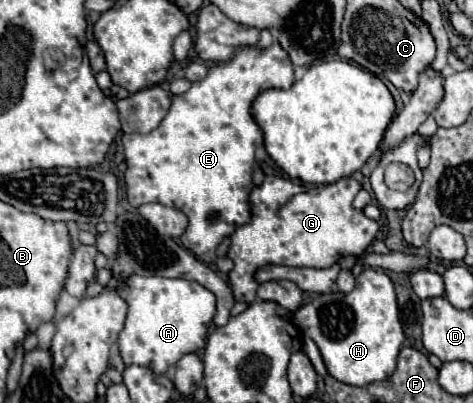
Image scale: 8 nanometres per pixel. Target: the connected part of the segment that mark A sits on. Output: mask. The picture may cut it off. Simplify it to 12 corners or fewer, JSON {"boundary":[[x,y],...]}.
{"boundary":[[128,276],[126,366],[160,376],[204,348],[216,296],[182,278]]}

